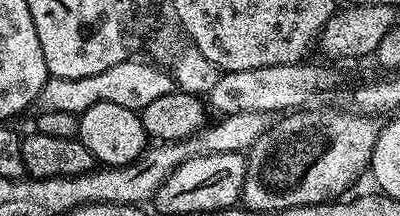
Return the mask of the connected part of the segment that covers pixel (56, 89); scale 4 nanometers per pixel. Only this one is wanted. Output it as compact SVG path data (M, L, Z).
M132 58L125 62L117 62L117 66L109 66L109 70L101 70L101 74L93 74L89 78L48 79L47 85L43 87L43 93L38 98L38 103L43 104L44 109L82 114L97 102L113 102L117 106L125 106L129 110L139 112L145 106L149 106L149 102L161 98L161 94L176 91L176 83L170 71L164 70L154 62L139 59Z

